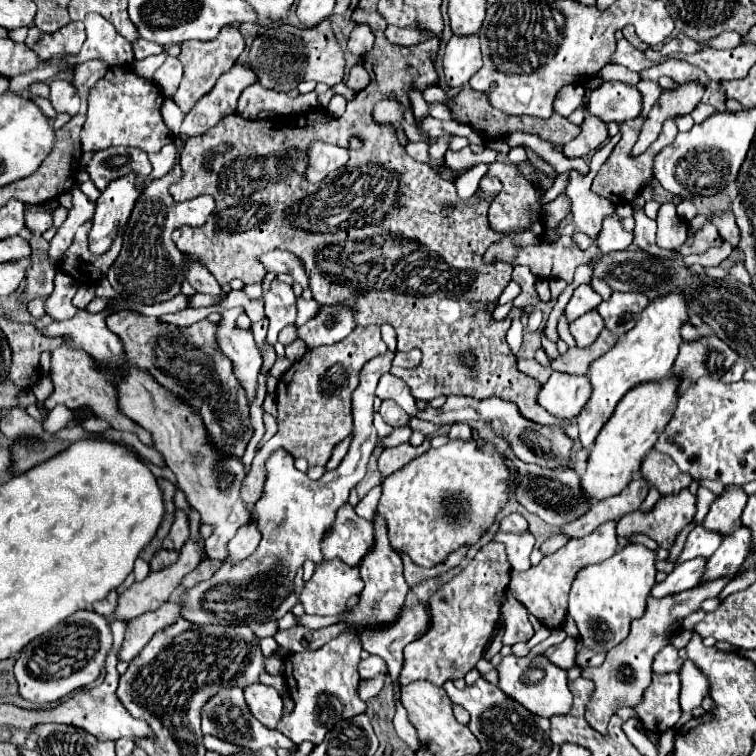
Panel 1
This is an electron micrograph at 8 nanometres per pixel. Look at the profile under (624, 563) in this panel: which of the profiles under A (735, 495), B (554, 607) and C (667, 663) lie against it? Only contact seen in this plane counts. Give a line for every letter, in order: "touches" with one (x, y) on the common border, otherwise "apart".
A: apart
B: touches (580, 570)
C: apart

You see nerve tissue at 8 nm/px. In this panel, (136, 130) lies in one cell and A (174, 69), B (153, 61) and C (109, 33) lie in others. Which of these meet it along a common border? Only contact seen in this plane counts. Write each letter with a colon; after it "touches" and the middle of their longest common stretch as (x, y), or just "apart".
A: touches (158, 89)
B: touches (139, 75)
C: touches (119, 65)

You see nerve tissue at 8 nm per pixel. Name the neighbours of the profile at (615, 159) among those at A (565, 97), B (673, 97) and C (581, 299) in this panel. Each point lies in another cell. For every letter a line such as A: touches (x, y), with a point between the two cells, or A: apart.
A: apart
B: touches (651, 143)
C: apart

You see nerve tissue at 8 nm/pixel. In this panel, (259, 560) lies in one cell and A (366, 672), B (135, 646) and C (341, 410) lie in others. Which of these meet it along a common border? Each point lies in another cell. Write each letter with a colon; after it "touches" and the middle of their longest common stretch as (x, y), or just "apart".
A: apart
B: touches (182, 609)
C: touches (357, 386)

